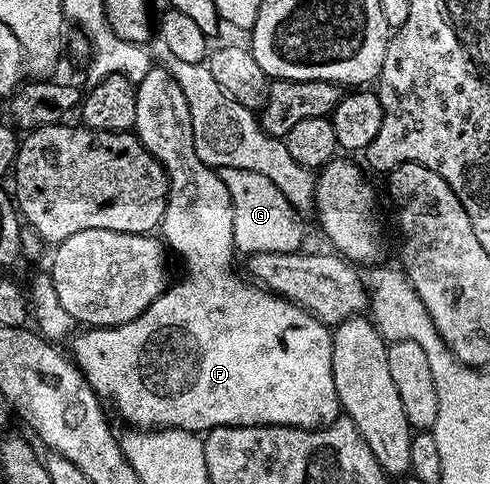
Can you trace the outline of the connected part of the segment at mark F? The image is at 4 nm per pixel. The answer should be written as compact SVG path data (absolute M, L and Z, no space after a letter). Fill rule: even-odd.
M153 66L142 78L142 82L136 85L136 113L134 114L134 129L136 137L146 146L151 156L156 156L158 162L166 170L168 175L168 201L166 202L166 214L162 218L158 229L164 244L177 252L184 259L184 268L188 273L181 284L174 283L164 289L164 292L154 302L147 306L142 314L138 314L136 320L126 322L124 325L114 325L112 328L85 327L77 331L71 337L71 359L77 368L90 382L90 386L96 391L105 405L116 407L116 412L122 419L136 430L155 430L158 428L181 428L187 432L206 434L212 428L222 426L266 426L277 424L278 426L290 426L291 428L306 428L315 430L323 428L334 418L334 393L331 372L332 332L329 325L324 324L316 316L301 308L294 301L284 296L276 295L251 279L242 277L236 273L235 260L238 259L236 243L234 242L234 210L230 202L230 190L226 186L223 175L217 169L210 167L194 150L194 125L190 122L190 106L186 103L186 94L182 94L182 86L174 82L174 78L164 68Z

